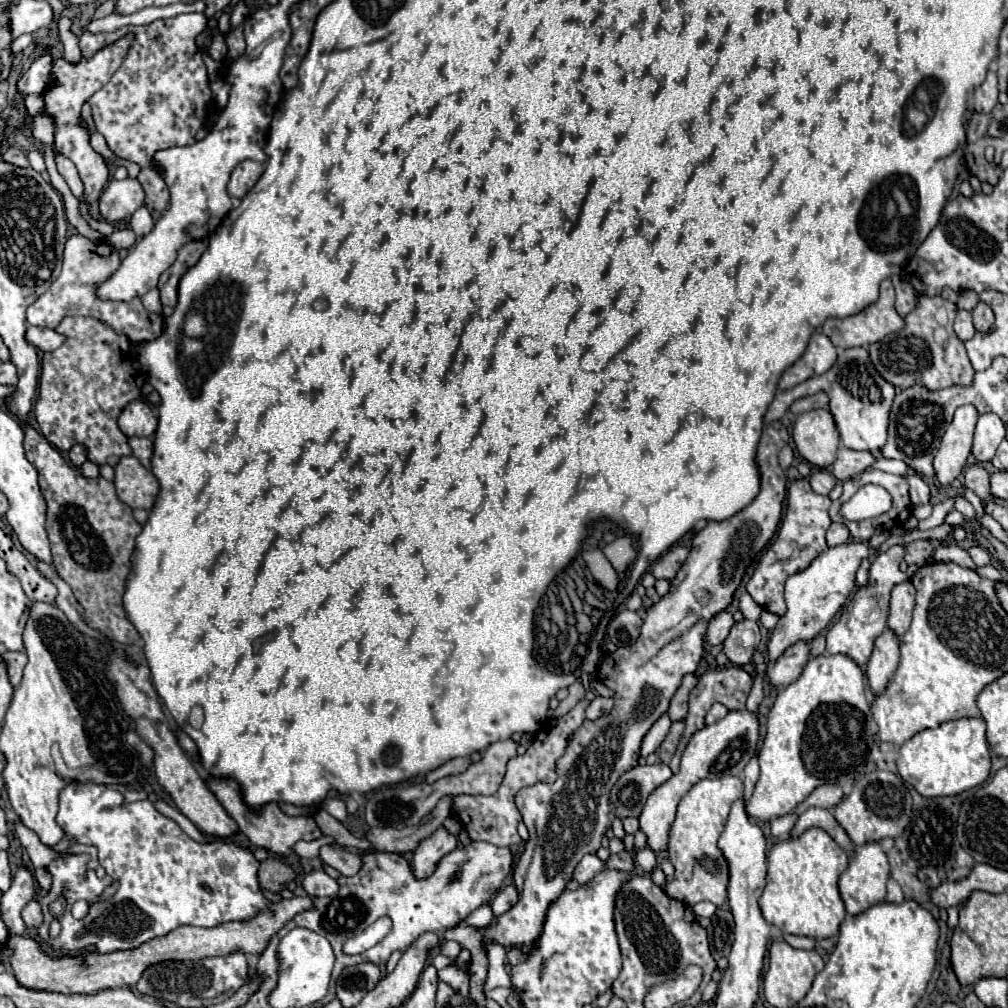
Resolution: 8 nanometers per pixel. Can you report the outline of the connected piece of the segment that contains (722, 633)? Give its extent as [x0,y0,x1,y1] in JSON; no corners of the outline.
[706,611,734,645]

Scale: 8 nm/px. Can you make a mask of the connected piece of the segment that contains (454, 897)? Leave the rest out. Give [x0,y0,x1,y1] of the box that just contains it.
[324,841,512,1003]

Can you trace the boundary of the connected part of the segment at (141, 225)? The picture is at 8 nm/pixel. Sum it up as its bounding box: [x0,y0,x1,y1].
[130,207,154,239]

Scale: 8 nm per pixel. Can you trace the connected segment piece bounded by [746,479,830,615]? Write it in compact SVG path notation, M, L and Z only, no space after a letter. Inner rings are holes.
M798 479L788 487L788 507L786 507L782 525L776 533L776 539L766 549L764 557L758 563L758 569L754 571L754 575L750 577L750 581L746 585L748 593L754 597L754 601L760 607L764 607L776 615L786 613L786 603L784 603L786 577L800 569L806 569L826 549L824 537L830 527L828 509L830 509L830 499L814 493L806 479Z

